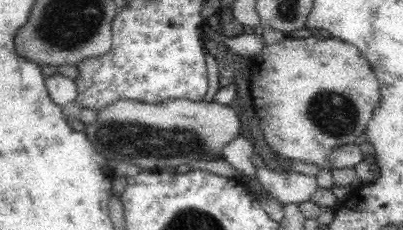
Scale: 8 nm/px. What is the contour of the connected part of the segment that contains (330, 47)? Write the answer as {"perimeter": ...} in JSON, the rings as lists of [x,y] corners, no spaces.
{"perimeter":[[[307,33],[294,34],[265,45],[252,58],[250,90],[259,128],[267,144],[283,158],[309,162],[331,170],[327,156],[337,147],[350,144],[364,134],[380,100],[379,82],[364,55],[352,43],[338,37],[318,39]]]}

